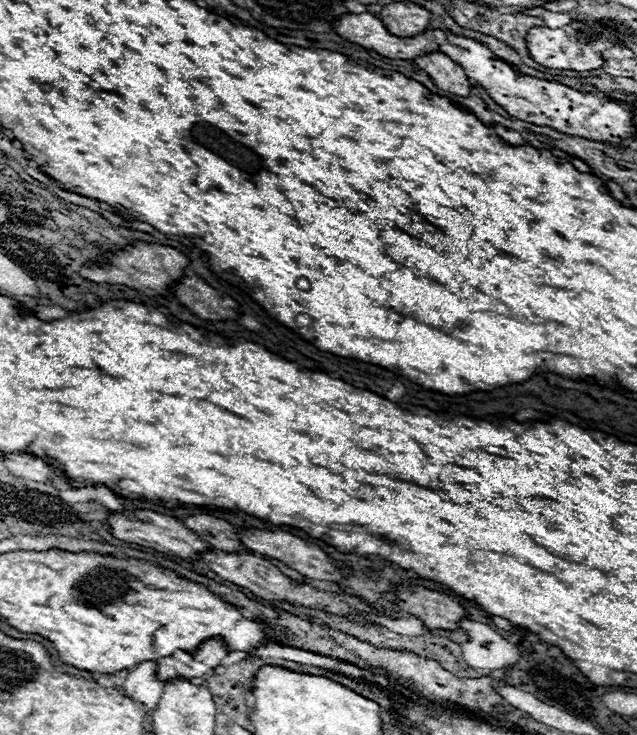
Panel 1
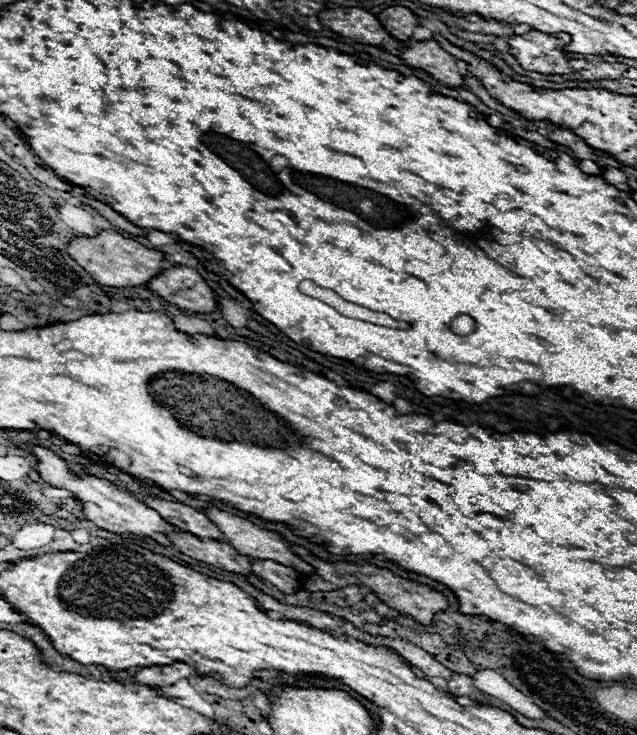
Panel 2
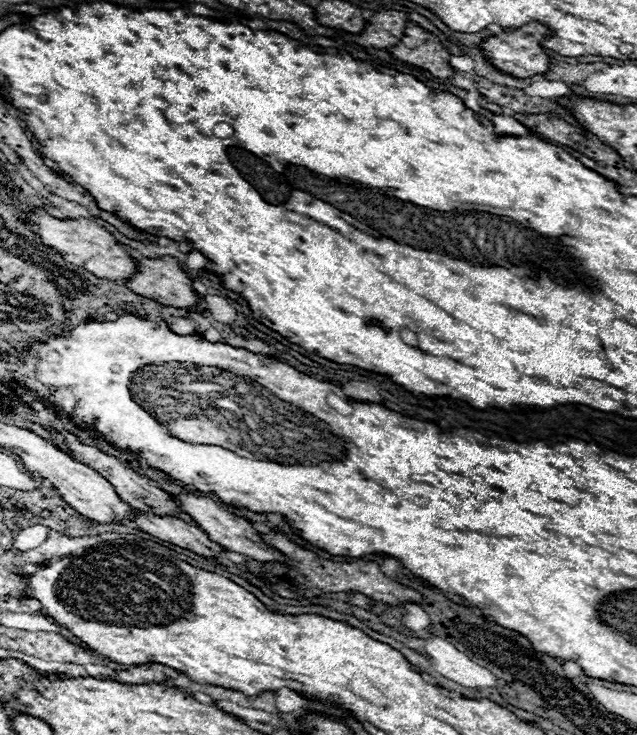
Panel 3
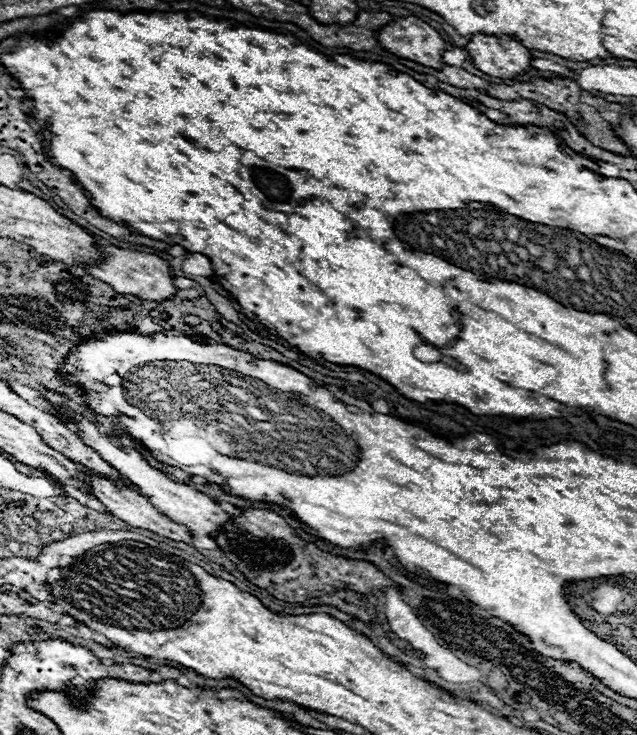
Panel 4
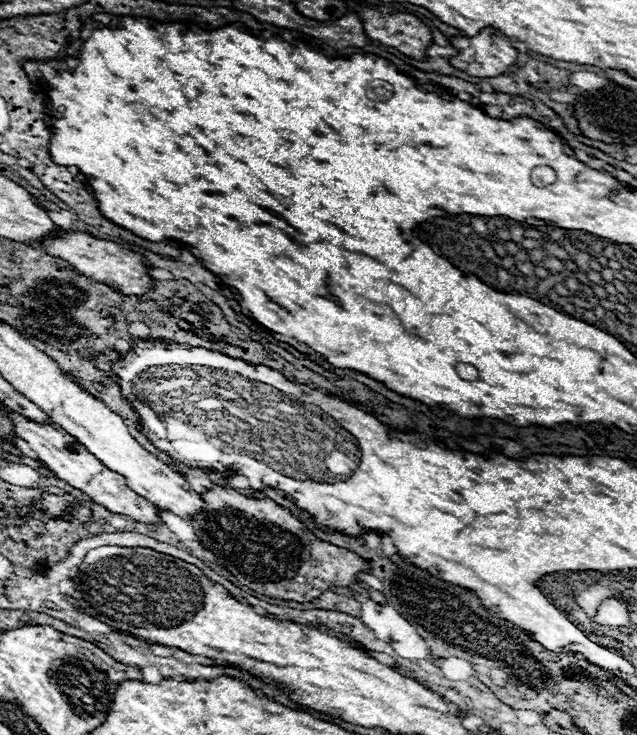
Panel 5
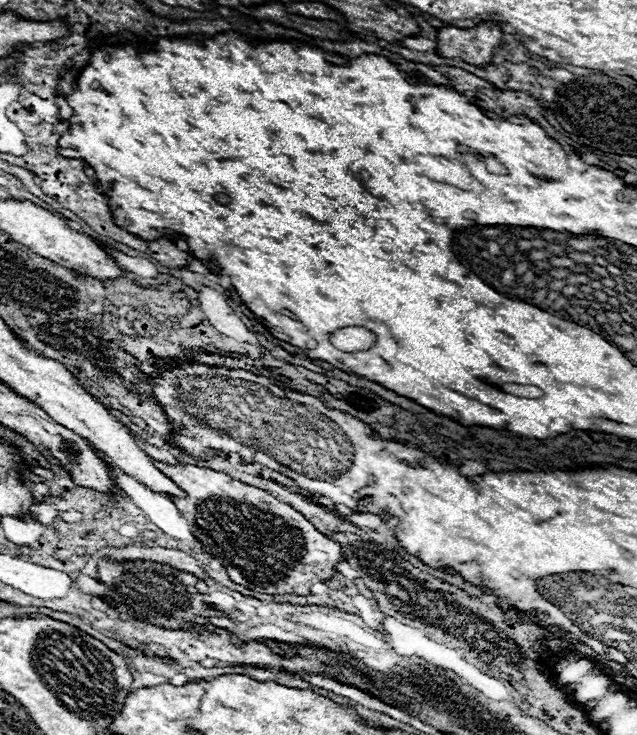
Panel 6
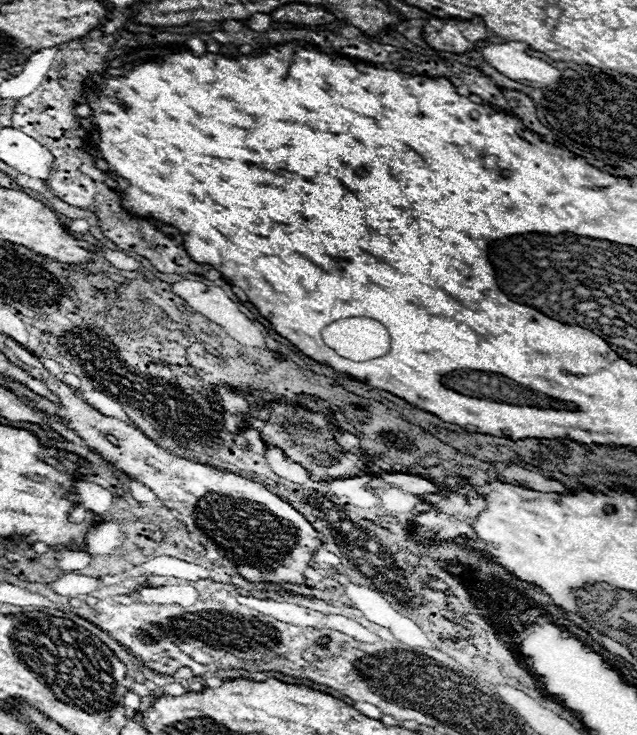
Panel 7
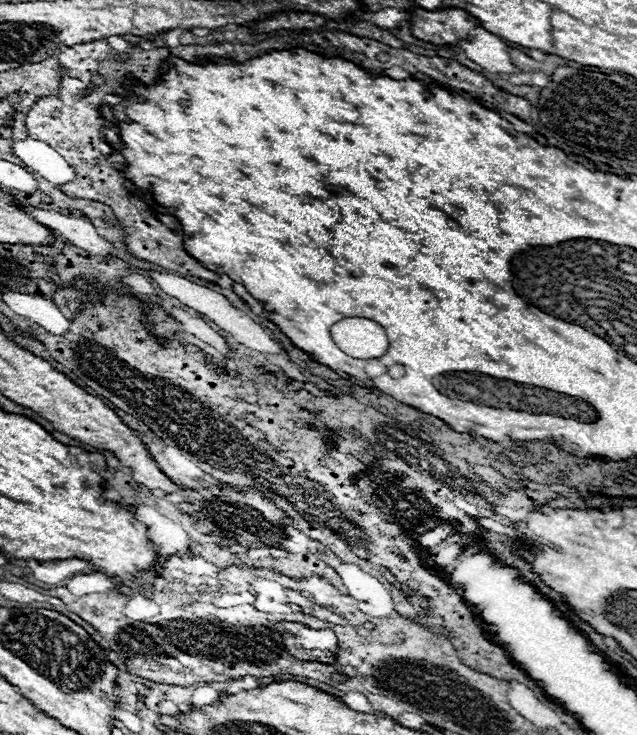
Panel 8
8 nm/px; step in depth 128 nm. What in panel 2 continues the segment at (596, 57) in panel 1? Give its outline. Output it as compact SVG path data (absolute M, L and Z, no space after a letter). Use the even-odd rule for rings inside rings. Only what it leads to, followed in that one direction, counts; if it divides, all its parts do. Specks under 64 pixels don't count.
M530 30L526 34L514 34L508 38L510 54L518 60L518 64L524 70L540 72L540 74L570 74L574 68L568 66L568 58L564 52L564 46L570 42L568 34L544 34L538 30Z

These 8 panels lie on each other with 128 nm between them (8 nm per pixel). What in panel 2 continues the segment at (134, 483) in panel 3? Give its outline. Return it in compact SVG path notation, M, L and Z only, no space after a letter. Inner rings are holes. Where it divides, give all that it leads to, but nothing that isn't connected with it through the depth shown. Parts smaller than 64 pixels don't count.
M142 496L138 498L142 504L146 504L148 508L156 510L166 522L170 522L172 526L180 528L180 530L188 530L192 534L198 534L200 538L212 538L212 540L222 540L220 530L198 510L180 504L180 502L168 502L162 500L158 496Z

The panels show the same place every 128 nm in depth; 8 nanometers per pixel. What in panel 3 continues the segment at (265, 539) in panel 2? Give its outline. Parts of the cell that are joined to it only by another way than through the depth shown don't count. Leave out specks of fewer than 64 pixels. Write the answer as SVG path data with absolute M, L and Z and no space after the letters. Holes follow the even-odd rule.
M188 492L174 494L172 500L174 500L174 504L180 508L180 512L188 514L188 516L192 518L192 522L194 522L200 530L204 530L210 540L218 542L222 548L232 550L232 552L238 552L238 554L244 554L246 558L254 558L254 560L258 560L258 562L280 562L280 560L284 558L278 550L274 550L274 548L270 548L270 546L264 544L264 540L262 540L260 534L250 526L248 520L244 520L244 518L240 518L240 516L236 516L236 514L230 514L228 510L224 510L222 506L218 506L214 500L210 500L210 498L206 498L206 496L194 496L194 494L188 494Z

